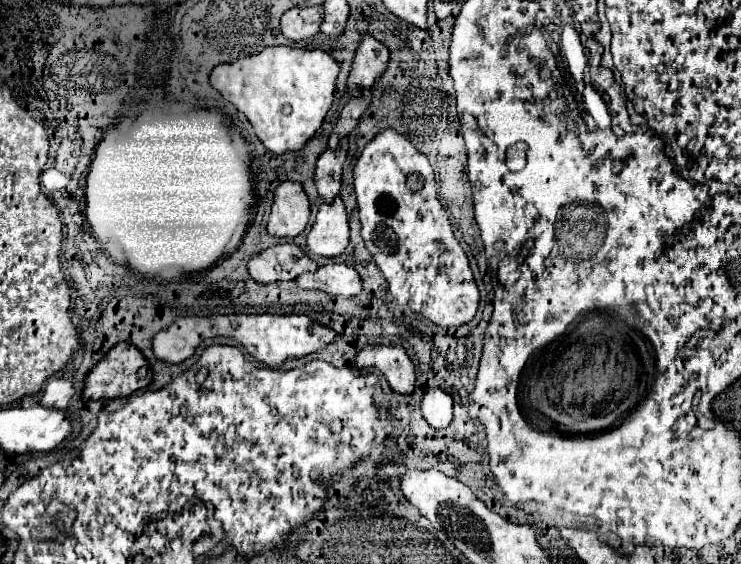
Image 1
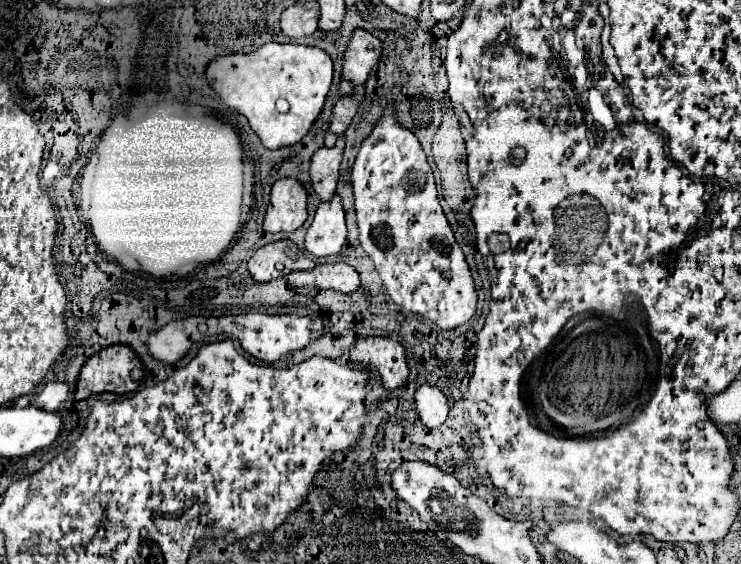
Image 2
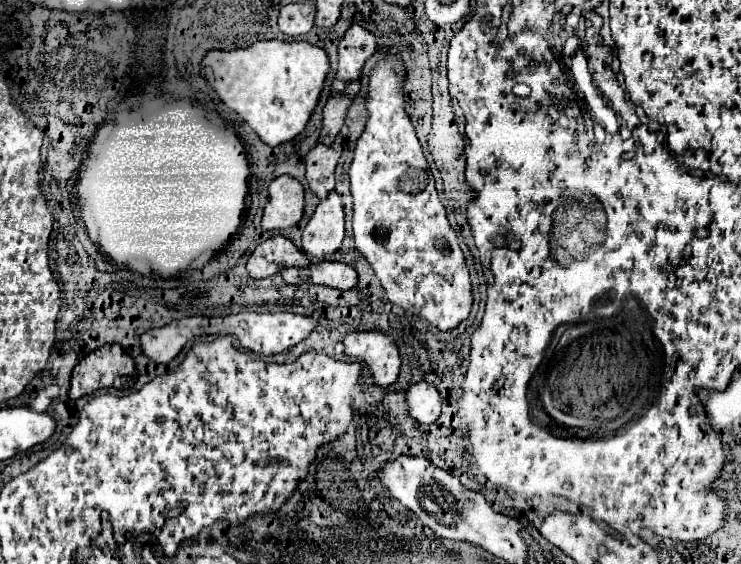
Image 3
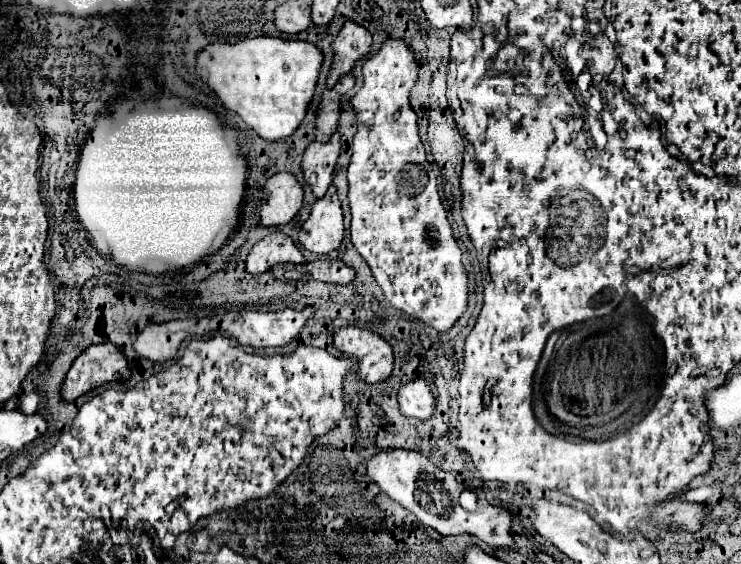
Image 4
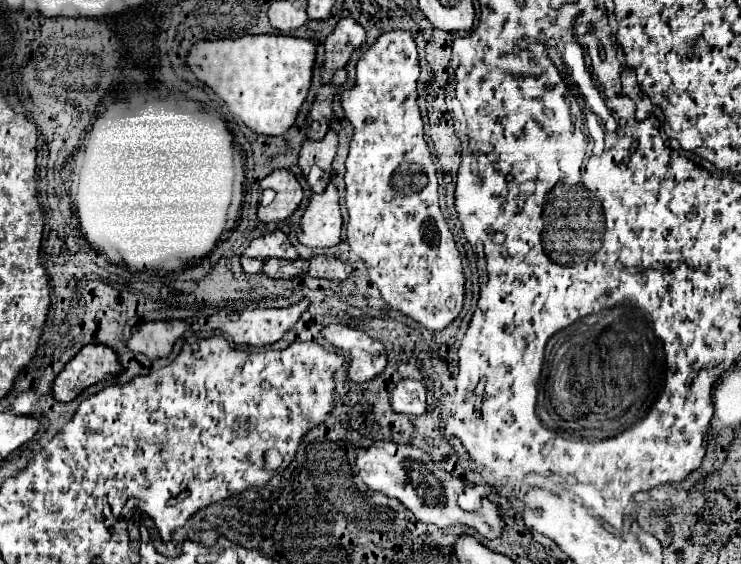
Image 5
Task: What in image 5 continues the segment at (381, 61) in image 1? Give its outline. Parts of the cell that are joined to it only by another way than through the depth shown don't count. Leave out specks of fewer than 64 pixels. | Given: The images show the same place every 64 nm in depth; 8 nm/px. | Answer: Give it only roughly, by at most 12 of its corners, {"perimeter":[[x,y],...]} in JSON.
{"perimeter":[[342,18],[326,40],[322,82],[330,84],[366,42],[364,28]]}

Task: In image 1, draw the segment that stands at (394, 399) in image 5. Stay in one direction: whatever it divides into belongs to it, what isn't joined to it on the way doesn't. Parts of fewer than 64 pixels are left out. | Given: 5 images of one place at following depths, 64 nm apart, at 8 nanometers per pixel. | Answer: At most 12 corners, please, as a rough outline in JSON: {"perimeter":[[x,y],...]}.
{"perimeter":[[442,388],[422,398],[422,416],[436,430],[452,422],[454,400]]}

